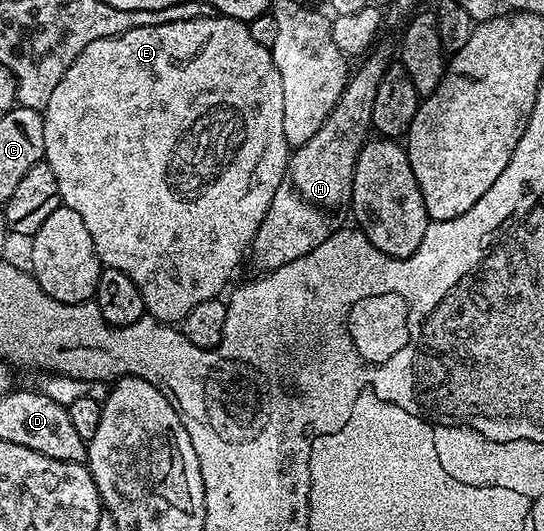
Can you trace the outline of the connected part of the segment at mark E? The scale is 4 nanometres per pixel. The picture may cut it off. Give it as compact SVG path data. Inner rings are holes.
M223 16L195 18L194 20L167 22L157 26L143 26L142 28L134 28L130 32L122 32L118 36L106 36L102 40L94 40L94 44L86 44L86 48L82 48L82 52L78 52L74 64L70 64L70 68L66 68L62 80L58 80L58 88L54 88L54 93L50 95L50 100L42 113L44 116L44 135L46 136L44 161L50 164L50 168L54 168L54 177L58 179L58 192L60 193L61 203L74 208L74 212L78 212L78 216L82 216L82 220L86 223L86 228L90 231L90 240L94 240L94 250L101 263L107 268L118 268L120 272L126 272L138 284L138 288L142 292L145 311L158 322L176 324L188 315L190 308L202 304L202 300L210 300L217 297L221 293L219 290L231 280L232 273L236 270L236 265L243 258L245 261L254 236L270 208L270 200L274 200L274 192L278 188L278 184L282 184L284 173L288 167L288 155L290 153L286 132L282 128L282 76L278 76L278 68L272 59L271 49L258 44L258 40L254 40L254 36L250 36L248 23Z

